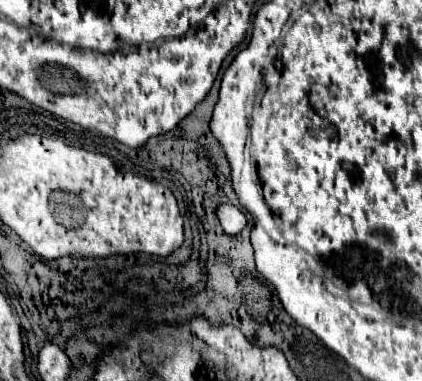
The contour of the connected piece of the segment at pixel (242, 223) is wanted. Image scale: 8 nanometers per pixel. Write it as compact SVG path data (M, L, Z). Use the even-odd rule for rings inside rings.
M220 205L218 207L218 219L220 219L222 229L228 235L240 235L242 229L248 225L246 215L240 209L236 209L234 205Z

